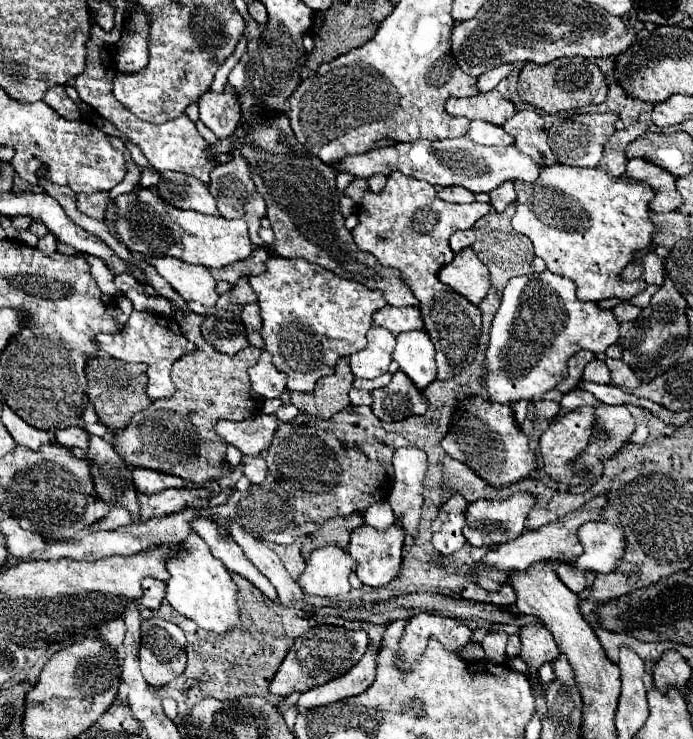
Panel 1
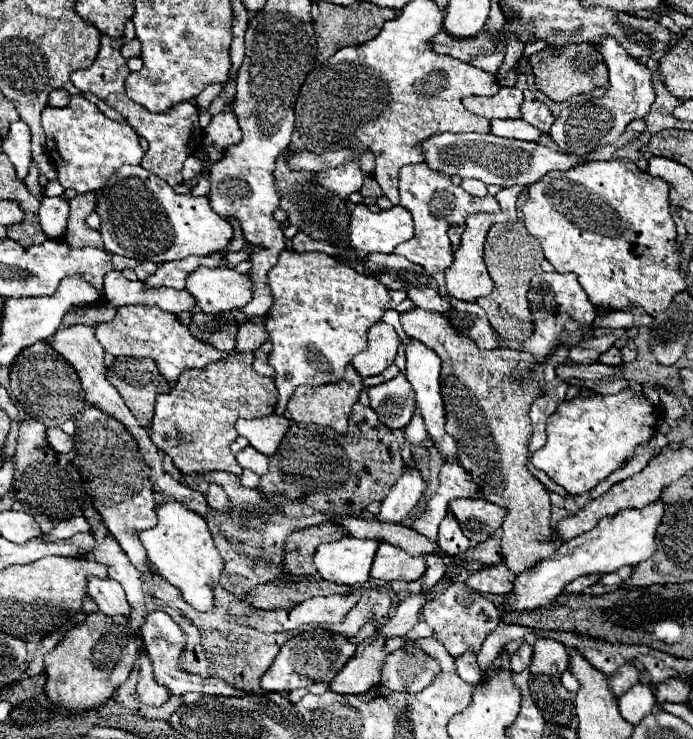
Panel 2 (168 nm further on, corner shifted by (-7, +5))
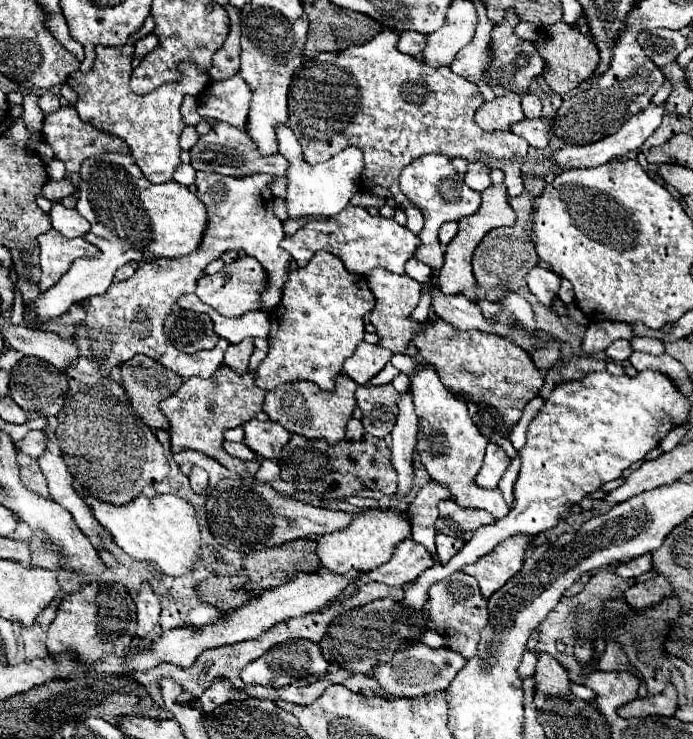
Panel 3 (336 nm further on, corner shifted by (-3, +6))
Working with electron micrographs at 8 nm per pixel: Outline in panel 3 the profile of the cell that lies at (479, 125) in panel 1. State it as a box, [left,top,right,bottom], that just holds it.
[510,118,548,148]

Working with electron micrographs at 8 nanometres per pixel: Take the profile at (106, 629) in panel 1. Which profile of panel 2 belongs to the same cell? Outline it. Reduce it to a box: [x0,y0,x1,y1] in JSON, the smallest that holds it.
[88,579,130,615]

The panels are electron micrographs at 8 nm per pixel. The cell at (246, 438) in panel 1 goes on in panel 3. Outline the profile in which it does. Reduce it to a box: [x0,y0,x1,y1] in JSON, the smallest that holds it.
[242,418,290,458]

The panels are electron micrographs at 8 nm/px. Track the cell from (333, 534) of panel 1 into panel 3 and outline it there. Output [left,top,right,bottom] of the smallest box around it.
[244,538,320,592]

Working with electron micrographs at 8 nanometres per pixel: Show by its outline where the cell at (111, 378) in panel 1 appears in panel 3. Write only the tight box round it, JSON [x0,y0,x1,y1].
[120,356,182,428]

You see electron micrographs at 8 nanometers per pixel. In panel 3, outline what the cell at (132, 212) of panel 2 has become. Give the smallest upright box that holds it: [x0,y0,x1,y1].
[30,154,208,324]

